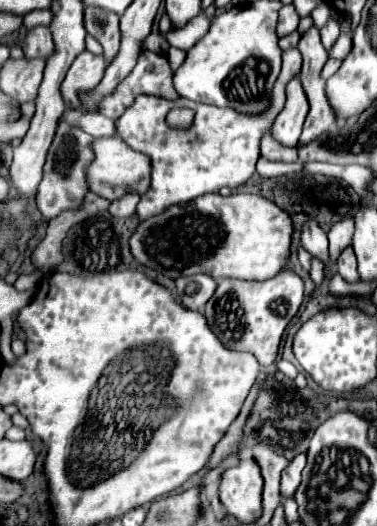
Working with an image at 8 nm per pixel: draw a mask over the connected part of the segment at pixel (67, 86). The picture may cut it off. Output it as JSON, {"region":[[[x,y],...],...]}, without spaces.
{"region":[[[88,50],[80,52],[76,60],[72,62],[66,80],[62,82],[62,96],[68,108],[76,108],[78,102],[78,92],[82,90],[92,90],[104,76],[106,70],[106,58],[96,56]]]}

